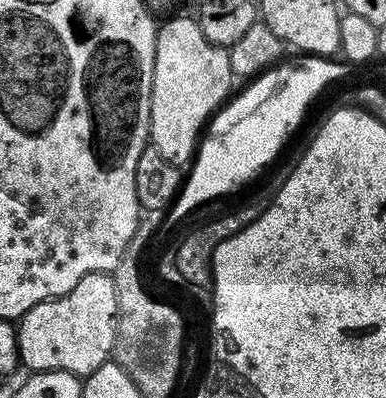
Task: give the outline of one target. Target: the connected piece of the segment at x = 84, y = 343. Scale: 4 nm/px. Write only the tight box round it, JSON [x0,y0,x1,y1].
[17,272,117,378]

